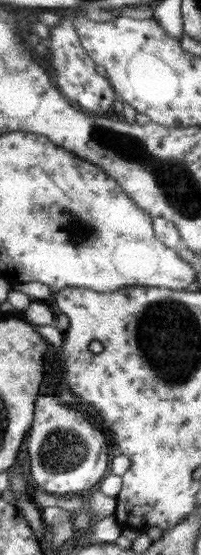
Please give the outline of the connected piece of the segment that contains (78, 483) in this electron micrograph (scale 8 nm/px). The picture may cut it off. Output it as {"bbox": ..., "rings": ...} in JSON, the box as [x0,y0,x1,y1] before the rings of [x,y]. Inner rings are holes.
{"bbox":[27,396,108,494],"rings":[[[39,396],[35,402],[33,423],[27,432],[28,454],[31,460],[29,481],[38,490],[50,494],[68,494],[91,490],[108,470],[108,442],[76,409],[62,405],[56,398]]]}

